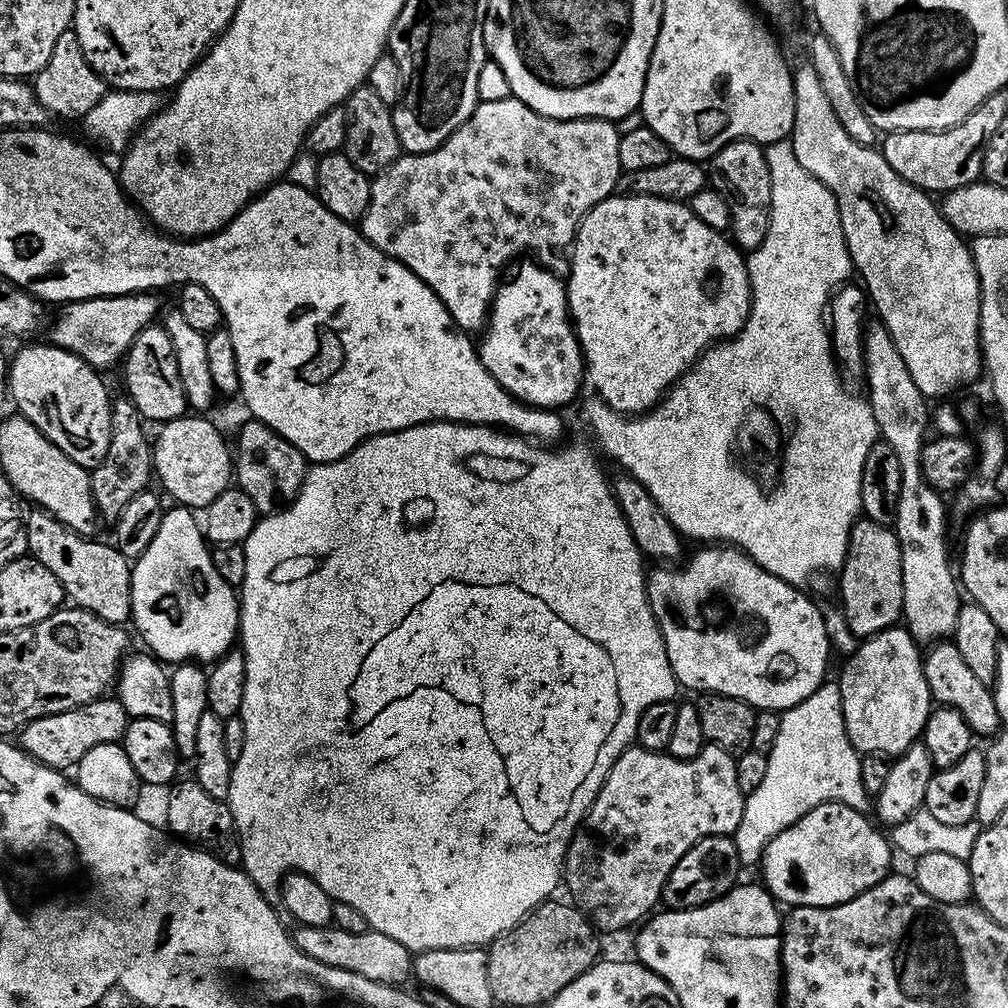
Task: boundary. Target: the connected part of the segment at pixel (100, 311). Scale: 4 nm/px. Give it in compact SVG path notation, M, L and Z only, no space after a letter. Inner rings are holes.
M131 292L129 296L103 296L73 300L59 309L56 321L47 329L47 339L56 347L82 358L91 368L105 370L121 363L134 338L157 319L160 304L152 292Z

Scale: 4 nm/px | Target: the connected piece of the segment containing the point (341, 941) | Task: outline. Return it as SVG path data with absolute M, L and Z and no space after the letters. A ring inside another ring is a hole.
M301 924L291 929L290 935L293 942L298 946L298 950L302 950L302 954L314 958L314 962L322 962L322 966L334 966L338 970L350 970L350 974L362 974L362 978L370 978L370 982L378 982L391 988L407 985L407 980L413 979L413 952L406 946L402 946L402 942L397 942L395 938L389 938L387 934L371 930L362 934L350 934L347 930L335 926L306 926Z

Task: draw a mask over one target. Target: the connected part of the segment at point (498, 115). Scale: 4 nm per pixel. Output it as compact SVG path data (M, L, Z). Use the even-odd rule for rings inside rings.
M515 98L502 102L479 102L470 114L470 118L466 118L466 122L462 122L462 126L458 126L458 130L454 130L454 134L450 134L450 138L446 138L442 146L438 146L433 152L401 154L393 164L386 166L386 170L376 173L370 190L370 206L366 206L366 214L358 221L358 227L375 248L405 264L414 275L422 278L422 282L426 282L426 286L430 286L430 290L434 290L434 294L438 294L442 306L446 306L457 328L469 334L479 333L488 319L488 310L492 307L492 298L501 279L500 271L503 270L504 264L510 263L515 256L529 252L533 256L529 257L539 267L547 268L549 272L557 274L567 273L570 267L572 243L576 240L576 231L580 229L584 215L594 206L598 206L598 202L607 200L613 195L620 183L622 169L618 162L618 142L621 133L616 132L616 128L617 125L611 120L595 118L555 120L530 110L530 106Z

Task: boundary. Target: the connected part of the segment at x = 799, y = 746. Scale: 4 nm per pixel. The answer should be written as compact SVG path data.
M825 682L818 690L814 690L814 694L810 694L810 698L798 702L798 706L784 709L780 713L778 739L774 741L774 746L767 754L766 778L759 784L758 790L745 795L742 822L738 822L735 832L731 835L738 848L741 865L759 865L770 841L778 834L782 834L782 830L786 830L791 824L802 819L810 810L814 810L814 806L831 800L840 800L851 808L864 810L867 809L867 804L869 807L870 797L862 786L861 753L853 748L846 734L839 683Z

